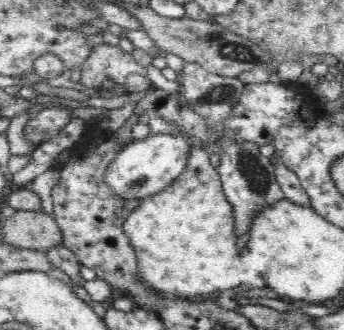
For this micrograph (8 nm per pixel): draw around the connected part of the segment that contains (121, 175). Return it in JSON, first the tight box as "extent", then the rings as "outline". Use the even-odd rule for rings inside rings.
{"extent":[105,132,191,200],"outline":[[[151,132],[145,140],[135,140],[115,156],[105,172],[105,183],[109,185],[115,197],[124,200],[144,199],[158,194],[173,184],[183,172],[189,162],[191,144],[179,135],[169,135]]]}

